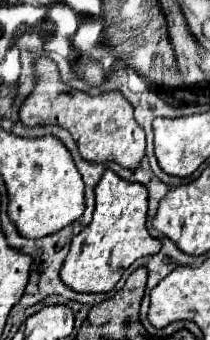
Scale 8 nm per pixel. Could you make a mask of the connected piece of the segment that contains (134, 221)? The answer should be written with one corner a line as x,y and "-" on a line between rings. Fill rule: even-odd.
105,170
95,190
95,212
91,224
81,230
65,258
61,280
77,292
109,292
121,280
123,270
137,258
157,254
161,242
147,232
147,190
141,184
125,182
113,170

